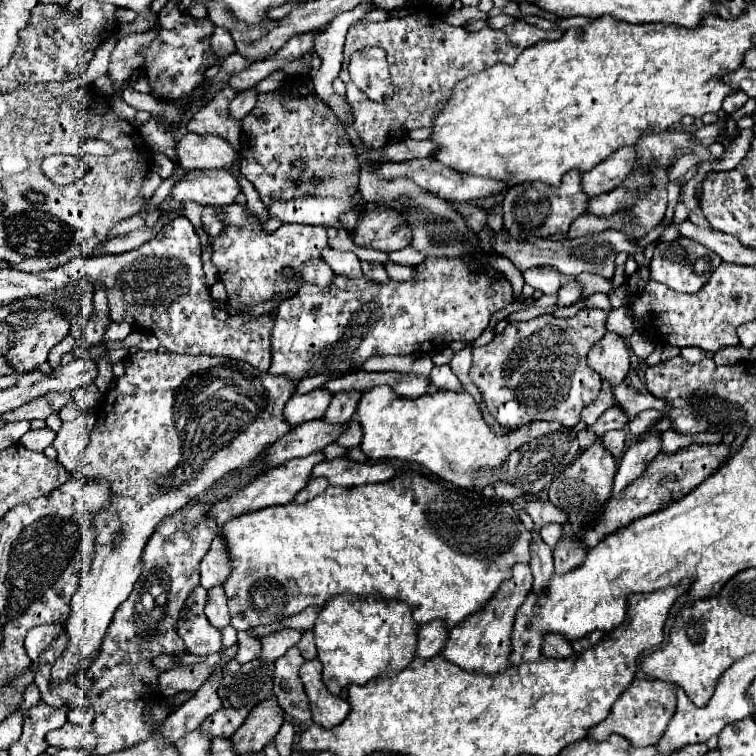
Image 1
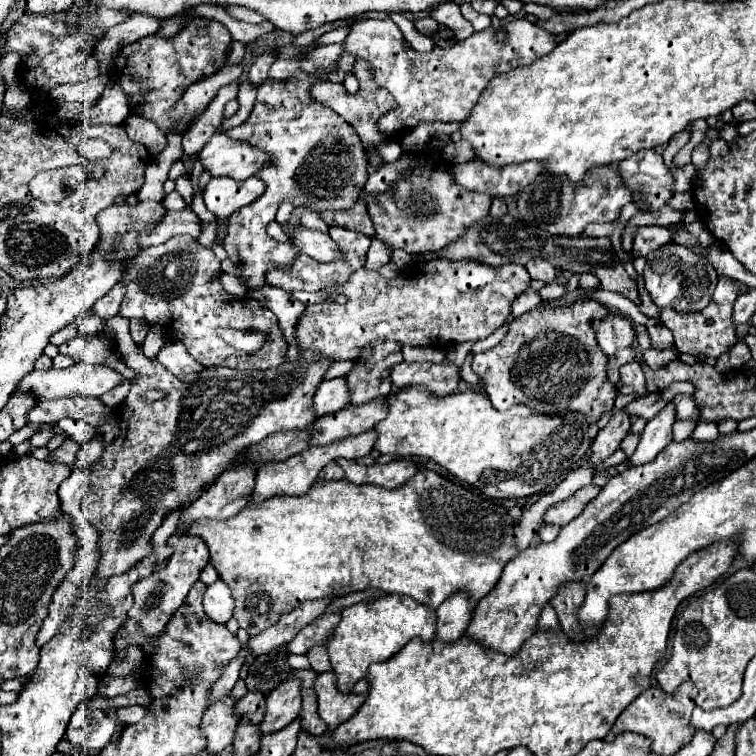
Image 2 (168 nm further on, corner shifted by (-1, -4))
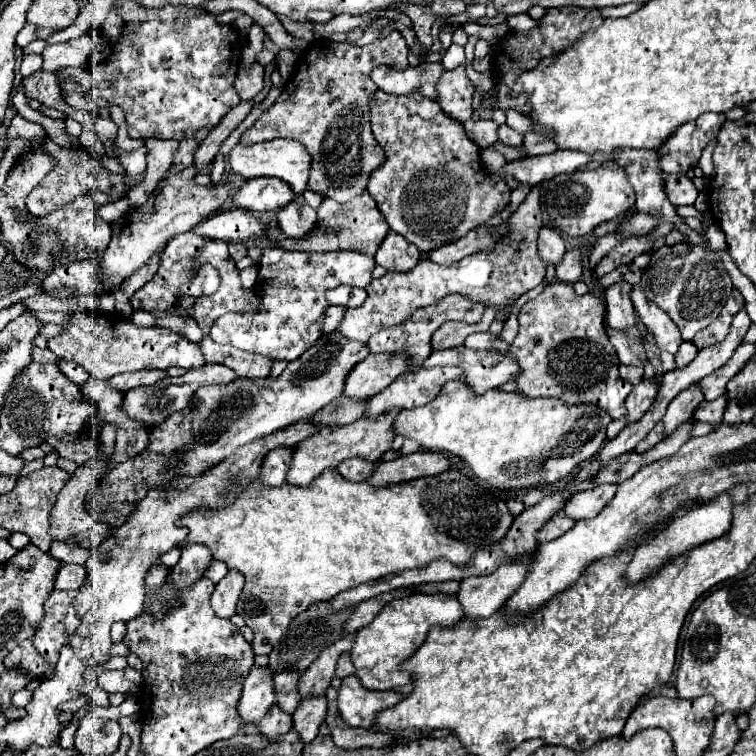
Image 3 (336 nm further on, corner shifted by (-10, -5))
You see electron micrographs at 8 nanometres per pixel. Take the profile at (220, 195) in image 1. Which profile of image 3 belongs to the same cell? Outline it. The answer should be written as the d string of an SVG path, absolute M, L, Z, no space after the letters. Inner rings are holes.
M253 178L247 180L233 196L233 206L253 212L279 210L295 198L291 186L279 178Z

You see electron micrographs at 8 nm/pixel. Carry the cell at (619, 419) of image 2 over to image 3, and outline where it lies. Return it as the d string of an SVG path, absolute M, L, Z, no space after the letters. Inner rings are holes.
M641 380L637 386L633 386L631 394L625 400L627 422L639 420L647 412L647 408L653 404L655 394L657 394L657 382L655 380Z

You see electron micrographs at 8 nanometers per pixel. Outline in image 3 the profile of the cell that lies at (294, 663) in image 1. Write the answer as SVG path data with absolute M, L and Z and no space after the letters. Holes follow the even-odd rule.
M329 686L327 688L327 700L329 700L329 710L327 710L327 726L331 730L331 738L339 748L345 750L355 750L355 748L385 748L389 746L395 736L391 732L375 732L375 730L365 730L365 728L351 728L339 718L337 710L337 688Z

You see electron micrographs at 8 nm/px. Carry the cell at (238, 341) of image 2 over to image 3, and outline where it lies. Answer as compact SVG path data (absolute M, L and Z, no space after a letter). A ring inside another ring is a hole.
M277 246L263 248L263 258L259 262L259 276L253 286L257 298L261 298L261 308L255 312L227 312L223 314L211 328L209 336L219 344L231 344L235 348L263 354L271 360L285 360L291 362L303 354L309 346L313 346L321 338L321 320L325 310L329 308L329 300L325 296L327 290L333 290L341 284L367 288L371 282L371 270L375 260L353 250L339 250L329 254L305 254L305 252L283 252Z

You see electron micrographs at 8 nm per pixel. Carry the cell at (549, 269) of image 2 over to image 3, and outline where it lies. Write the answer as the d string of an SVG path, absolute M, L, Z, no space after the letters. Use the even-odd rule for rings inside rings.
M543 226L539 232L539 256L545 264L559 264L565 254L565 242L559 230Z

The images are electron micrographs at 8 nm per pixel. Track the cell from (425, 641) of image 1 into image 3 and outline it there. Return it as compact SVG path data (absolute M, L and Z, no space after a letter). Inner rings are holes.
M531 554L515 558L515 562L505 562L493 574L465 578L461 582L461 590L457 592L465 618L489 618L495 610L499 610L499 606L515 594L515 586L523 582L523 566L527 566L527 558L531 558Z

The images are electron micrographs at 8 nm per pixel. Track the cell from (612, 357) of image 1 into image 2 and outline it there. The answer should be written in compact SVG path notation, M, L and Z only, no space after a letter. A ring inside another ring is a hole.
M610 313L606 319L594 321L594 329L598 345L608 357L612 357L618 349L632 347L634 327L630 325L630 321L624 319L624 315Z

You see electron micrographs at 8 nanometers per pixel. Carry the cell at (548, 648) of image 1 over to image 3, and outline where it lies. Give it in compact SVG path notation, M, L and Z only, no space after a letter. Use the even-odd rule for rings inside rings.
M599 484L595 488L573 494L571 500L565 502L565 514L573 520L595 518L611 498L615 498L617 484Z

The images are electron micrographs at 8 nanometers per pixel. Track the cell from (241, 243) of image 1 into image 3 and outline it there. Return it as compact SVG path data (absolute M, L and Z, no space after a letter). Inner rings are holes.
M393 30L367 46L331 42L327 38L315 40L303 54L305 56L295 64L297 72L291 76L281 96L245 130L239 143L251 146L275 138L303 142L313 158L309 188L337 202L347 202L367 188L369 174L385 162L385 154L371 132L369 102L371 94L379 90L371 82L371 70L375 70L375 66L395 66L395 70L403 70L403 66L409 66L409 48L403 34Z

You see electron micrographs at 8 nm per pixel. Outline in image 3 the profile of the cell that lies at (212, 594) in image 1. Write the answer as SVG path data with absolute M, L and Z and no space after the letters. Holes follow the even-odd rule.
M229 570L227 576L215 584L215 590L211 594L211 608L221 618L231 618L235 614L235 606L239 600L243 588L243 576L239 570Z

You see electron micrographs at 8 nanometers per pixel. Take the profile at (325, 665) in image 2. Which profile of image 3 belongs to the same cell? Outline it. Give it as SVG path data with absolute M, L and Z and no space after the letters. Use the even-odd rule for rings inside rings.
M343 654L337 662L337 678L345 678L345 676L351 676L355 672L355 666L351 662L351 656L349 654Z

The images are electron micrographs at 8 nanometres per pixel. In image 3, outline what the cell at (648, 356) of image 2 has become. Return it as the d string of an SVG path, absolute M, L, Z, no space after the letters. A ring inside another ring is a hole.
M683 342L681 350L675 354L677 366L687 366L697 356L697 346L693 342Z

